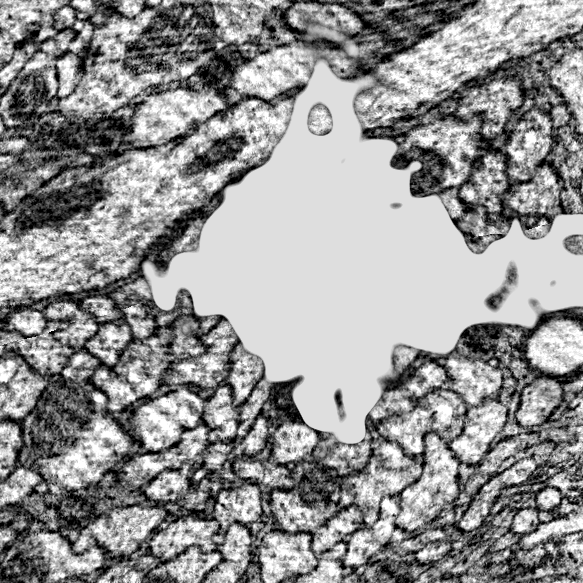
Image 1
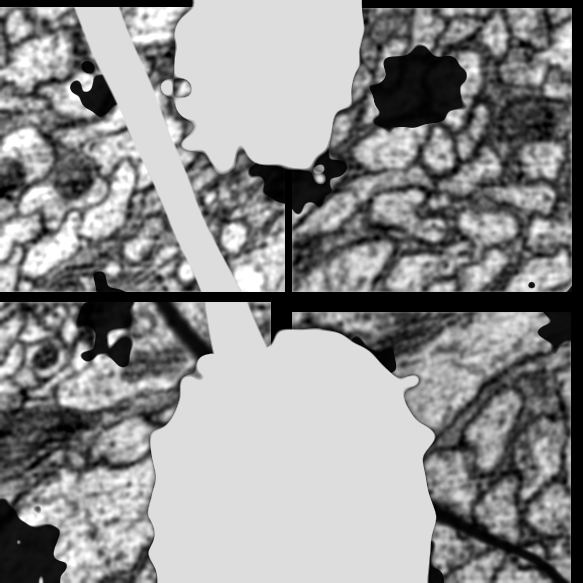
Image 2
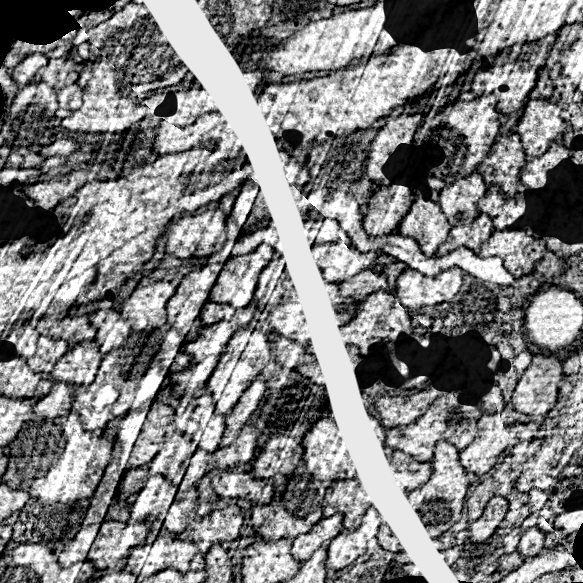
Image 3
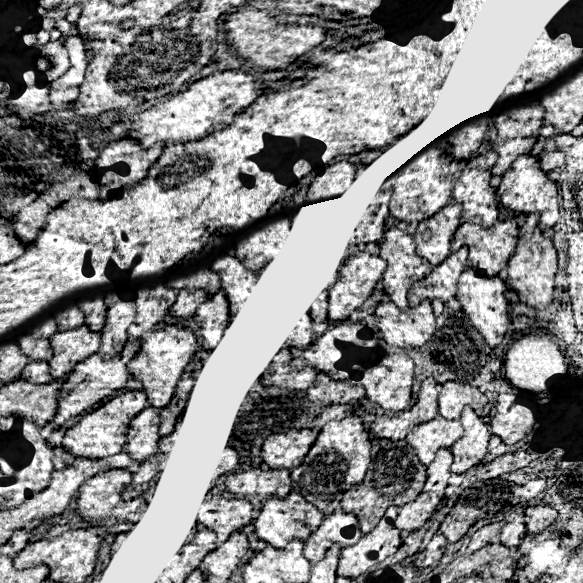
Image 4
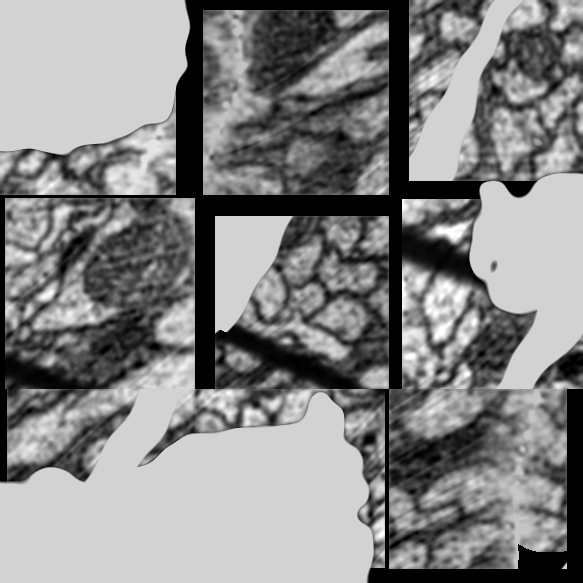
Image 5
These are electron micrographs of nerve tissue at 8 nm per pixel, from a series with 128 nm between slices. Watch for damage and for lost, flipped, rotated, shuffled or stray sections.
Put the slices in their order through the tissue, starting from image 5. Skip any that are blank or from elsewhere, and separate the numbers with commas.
5, 3, 1, 2, 4

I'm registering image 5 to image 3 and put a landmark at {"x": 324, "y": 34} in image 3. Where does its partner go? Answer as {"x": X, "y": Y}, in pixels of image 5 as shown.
{"x": 313, "y": 67}

